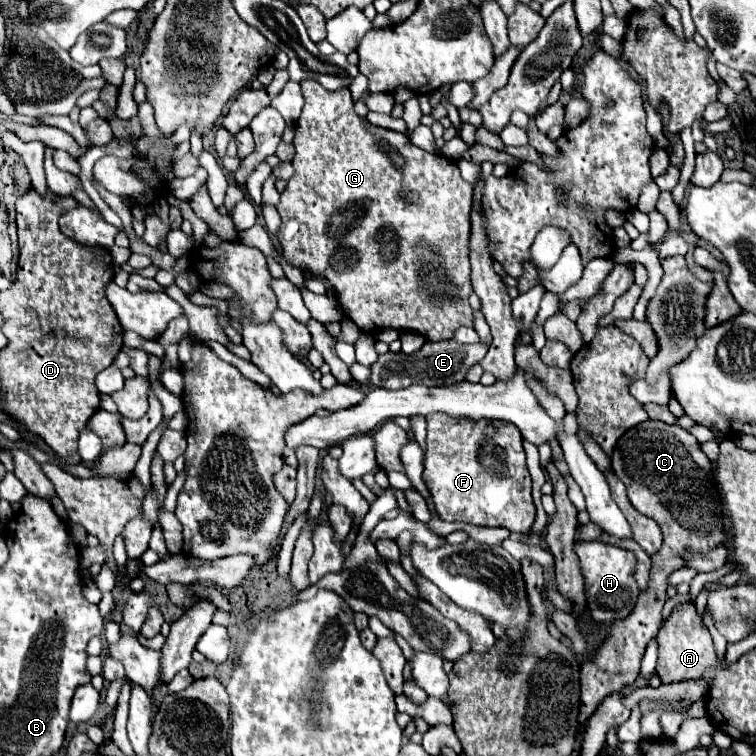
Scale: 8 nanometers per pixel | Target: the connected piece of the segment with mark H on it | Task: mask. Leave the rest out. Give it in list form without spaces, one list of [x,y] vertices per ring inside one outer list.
[[[601,540],[577,542],[575,552],[581,560],[581,572],[583,572],[587,588],[589,588],[587,608],[589,608],[591,618],[597,624],[627,618],[631,614],[631,610],[635,608],[637,596],[639,596],[639,586],[635,580],[635,564],[637,564],[635,554],[625,550],[625,548],[605,544]]]

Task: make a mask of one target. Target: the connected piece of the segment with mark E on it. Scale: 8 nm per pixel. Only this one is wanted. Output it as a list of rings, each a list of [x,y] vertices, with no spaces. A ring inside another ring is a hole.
[[[439,340],[439,342],[425,342],[423,348],[415,354],[403,354],[403,352],[387,352],[377,358],[377,362],[371,366],[369,384],[375,384],[379,388],[387,390],[399,390],[407,388],[411,384],[425,384],[425,386],[443,386],[443,384],[457,384],[465,380],[467,370],[481,362],[487,354],[487,346],[477,344],[459,344],[453,340]]]

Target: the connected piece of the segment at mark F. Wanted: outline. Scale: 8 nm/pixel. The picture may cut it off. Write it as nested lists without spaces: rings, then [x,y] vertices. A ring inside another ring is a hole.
[[[431,414],[427,416],[427,452],[425,452],[425,480],[429,484],[431,496],[435,500],[435,508],[437,514],[441,516],[441,520],[445,522],[467,522],[467,524],[475,524],[475,526],[489,526],[489,528],[507,528],[509,532],[521,532],[527,534],[535,522],[535,504],[531,498],[531,476],[529,470],[525,466],[525,450],[521,444],[521,432],[517,430],[517,426],[511,426],[511,422],[471,422],[465,418],[447,418],[447,414]],[[479,454],[485,454],[485,468],[479,462]]]

